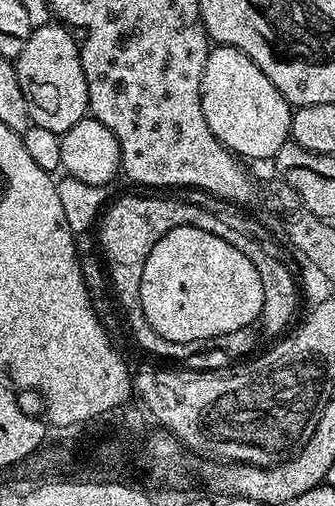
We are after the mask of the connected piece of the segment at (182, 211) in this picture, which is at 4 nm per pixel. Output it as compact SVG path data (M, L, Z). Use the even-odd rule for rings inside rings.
M130 194L119 202L111 201L101 215L101 224L98 236L96 235L96 242L100 247L101 257L104 259L105 273L108 275L112 290L114 286L114 294L118 297L123 312L126 313L126 326L130 329L131 336L138 341L140 349L147 350L150 354L159 354L162 358L190 358L197 350L200 350L199 343L196 342L164 340L164 336L157 334L147 324L144 308L140 304L140 280L144 272L144 260L148 260L148 252L152 252L156 240L160 240L160 236L172 232L172 228L177 226L195 226L204 232L212 232L220 236L220 240L228 240L232 248L244 252L244 256L252 260L252 268L256 268L260 276L260 288L264 288L264 304L260 319L260 330L261 326L263 330L261 333L274 334L273 336L282 336L287 333L291 325L289 322L293 320L294 313L298 310L298 282L294 279L293 272L278 259L277 253L272 252L266 255L257 247L246 244L242 226L233 226L236 225L233 221L224 218L213 218L204 210L197 210L193 206L172 202L167 196L145 198L142 194Z

